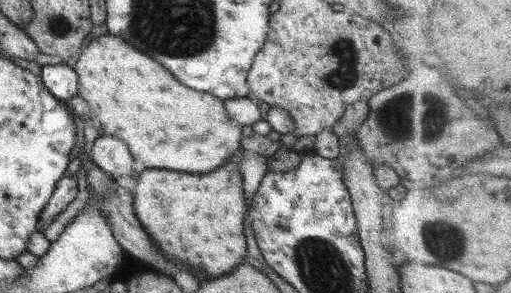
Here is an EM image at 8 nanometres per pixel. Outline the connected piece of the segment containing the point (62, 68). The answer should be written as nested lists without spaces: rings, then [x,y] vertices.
[[[66,63],[42,67],[41,80],[46,89],[59,100],[71,100],[80,86],[78,74]]]

